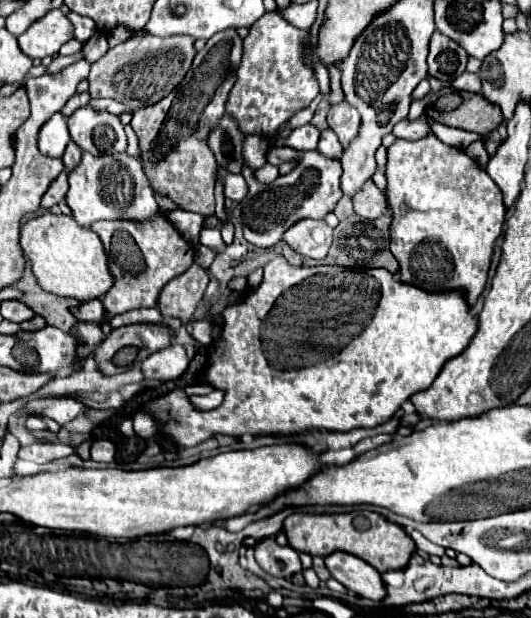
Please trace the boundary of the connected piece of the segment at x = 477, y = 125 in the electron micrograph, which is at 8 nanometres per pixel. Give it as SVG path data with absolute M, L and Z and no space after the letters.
M460 92L460 96L462 96L462 104L452 112L436 112L432 108L426 108L426 116L440 124L476 134L488 134L490 130L498 128L502 120L502 112L498 110L498 106L488 104L482 98L482 94Z

